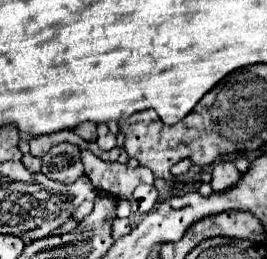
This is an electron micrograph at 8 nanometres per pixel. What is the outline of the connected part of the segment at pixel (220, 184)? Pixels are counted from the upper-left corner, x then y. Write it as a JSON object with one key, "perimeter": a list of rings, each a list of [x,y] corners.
{"perimeter":[[[221,161],[213,167],[211,173],[211,187],[213,191],[225,191],[229,187],[233,187],[239,181],[239,171],[235,169],[235,165],[231,161]]]}

